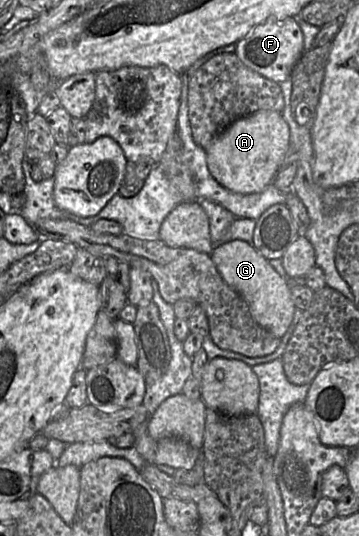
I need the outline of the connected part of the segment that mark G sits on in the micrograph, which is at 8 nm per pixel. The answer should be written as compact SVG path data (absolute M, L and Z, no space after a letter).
M242 240L215 246L210 255L223 280L247 302L254 320L274 336L282 338L296 310L287 279L277 273L251 243Z

